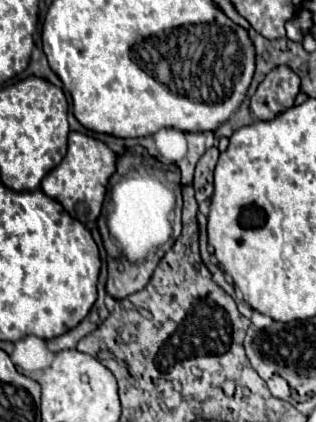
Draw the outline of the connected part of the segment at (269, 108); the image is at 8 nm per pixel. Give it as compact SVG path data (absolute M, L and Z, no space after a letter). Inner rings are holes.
M277 67L269 71L265 81L257 87L251 97L251 113L259 121L275 119L293 107L293 101L299 93L299 77L289 67Z

